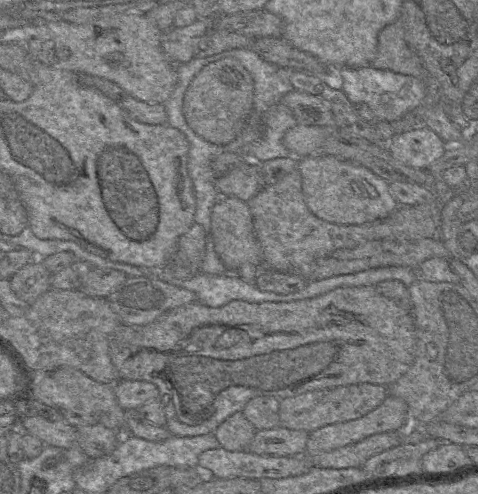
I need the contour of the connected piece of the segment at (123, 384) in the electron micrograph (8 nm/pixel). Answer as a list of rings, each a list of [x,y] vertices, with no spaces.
[[[118,380],[113,384],[113,389],[123,410],[136,410],[146,403],[159,400],[157,387],[145,381]]]

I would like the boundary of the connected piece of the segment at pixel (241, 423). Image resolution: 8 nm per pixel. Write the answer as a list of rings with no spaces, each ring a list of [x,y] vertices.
[[[236,412],[217,427],[214,435],[221,448],[237,452],[247,450],[256,431],[242,412]]]

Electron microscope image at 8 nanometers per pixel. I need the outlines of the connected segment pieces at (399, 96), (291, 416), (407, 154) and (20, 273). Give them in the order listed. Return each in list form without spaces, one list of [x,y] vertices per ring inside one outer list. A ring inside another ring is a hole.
[[[372,66],[352,68],[338,67],[341,87],[353,104],[366,103],[376,121],[395,121],[422,104],[426,95],[425,83],[413,76],[376,69]]]
[[[357,384],[306,392],[280,400],[280,427],[313,432],[321,427],[356,420],[378,408],[387,398],[385,386]]]
[[[429,127],[406,131],[393,136],[385,147],[394,159],[404,165],[428,170],[446,151],[446,143]]]
[[[39,258],[31,260],[18,270],[10,279],[14,293],[25,302],[32,304],[50,287],[52,274]]]

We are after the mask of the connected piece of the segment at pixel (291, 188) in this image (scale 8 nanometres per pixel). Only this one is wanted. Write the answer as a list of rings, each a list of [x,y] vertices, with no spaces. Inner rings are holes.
[[[298,168],[276,184],[264,186],[247,203],[253,218],[254,232],[262,249],[263,265],[279,272],[298,274],[304,266],[338,249],[353,249],[389,236],[385,219],[365,224],[341,225],[315,216],[305,203]]]

